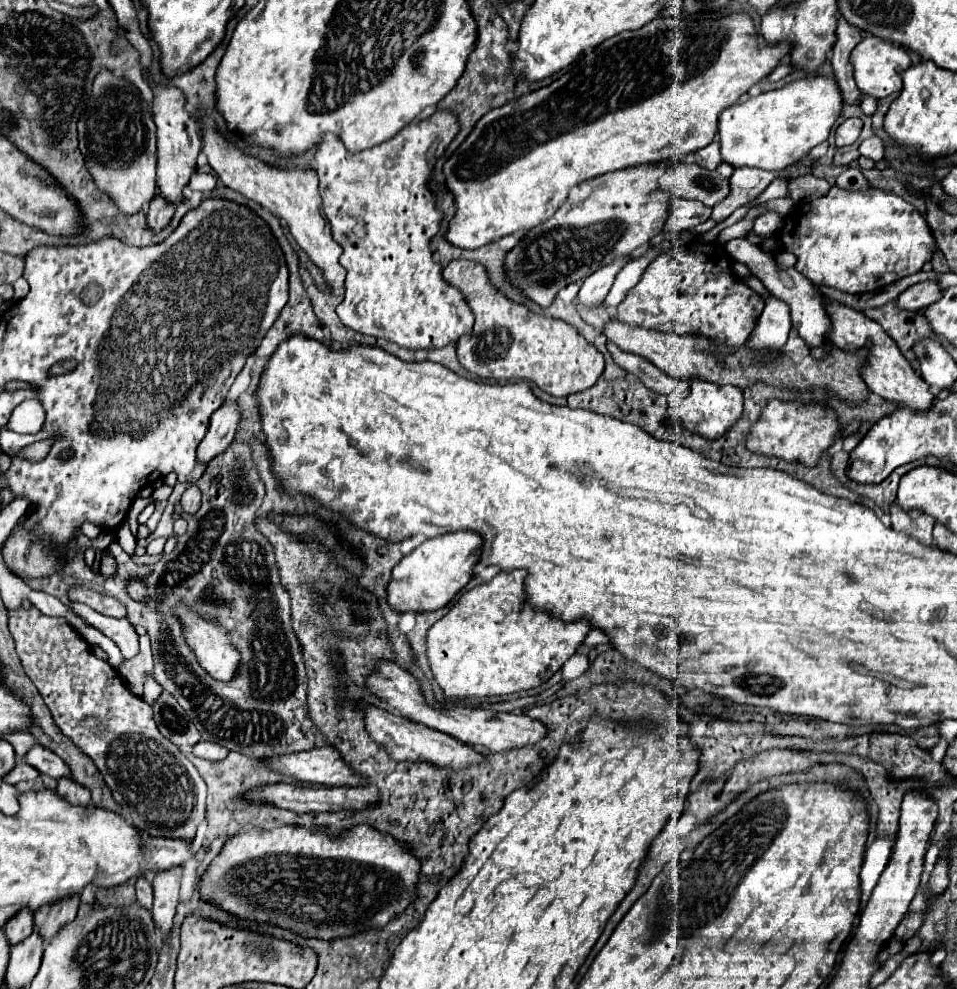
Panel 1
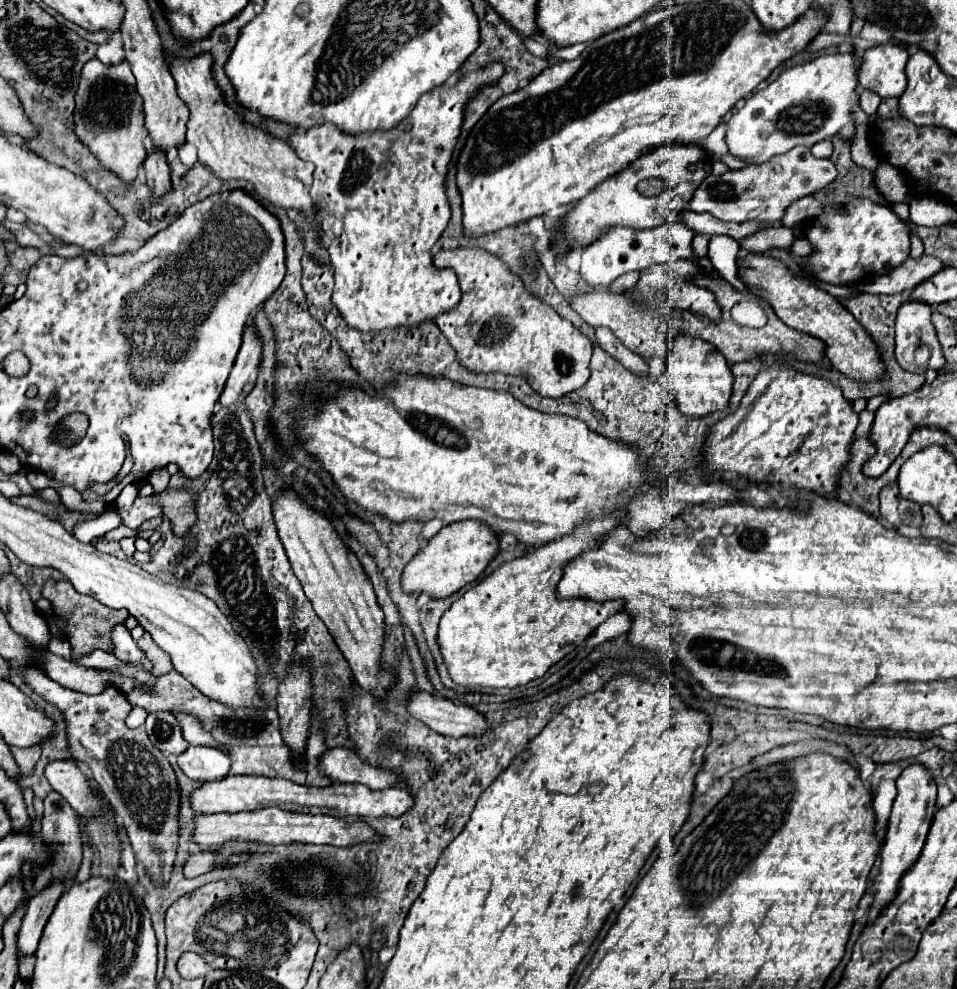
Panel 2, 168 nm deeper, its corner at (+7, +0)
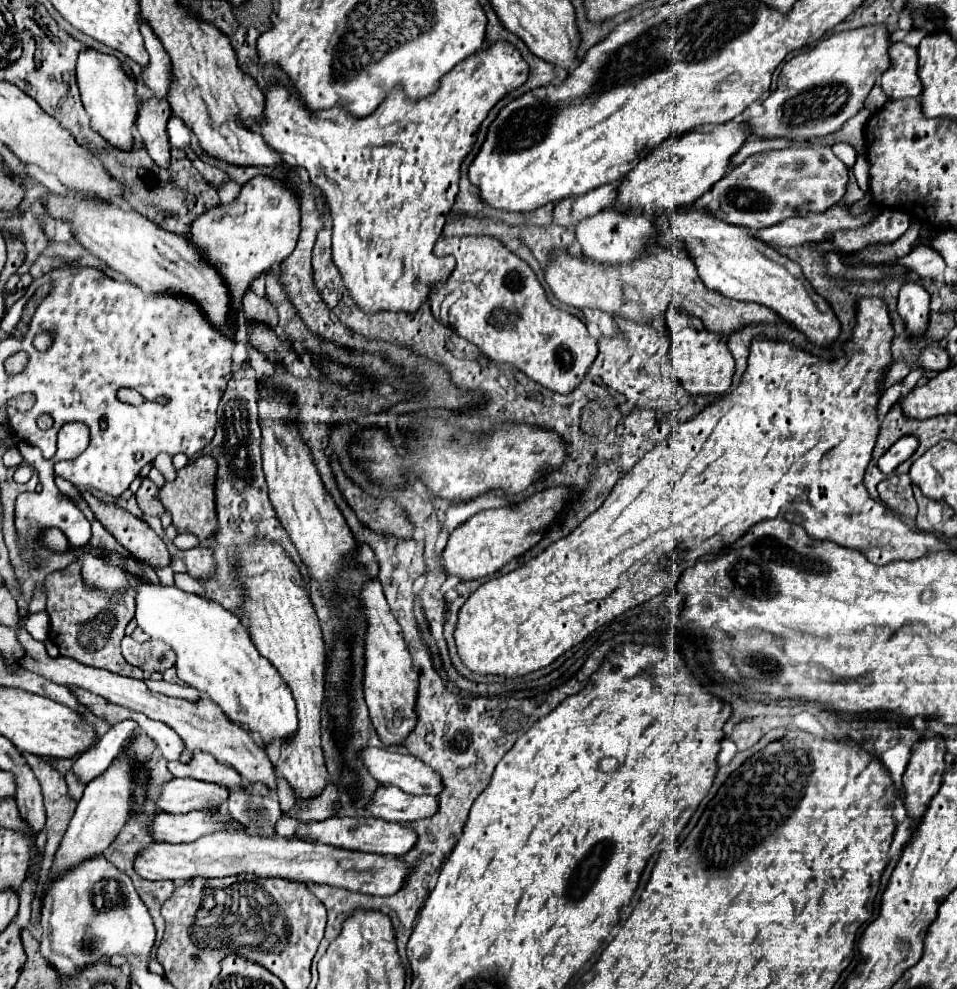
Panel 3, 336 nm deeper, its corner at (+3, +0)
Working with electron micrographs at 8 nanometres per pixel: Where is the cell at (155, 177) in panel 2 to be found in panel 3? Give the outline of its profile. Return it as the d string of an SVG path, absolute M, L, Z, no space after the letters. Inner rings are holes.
M143 99L141 111L139 111L139 125L137 125L137 137L149 151L151 159L167 169L171 165L171 145L167 139L167 121L169 121L169 111L171 107L167 101L155 101Z

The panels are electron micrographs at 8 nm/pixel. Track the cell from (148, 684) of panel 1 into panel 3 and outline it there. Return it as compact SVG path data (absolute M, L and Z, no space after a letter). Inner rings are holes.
M125 719L117 725L113 725L101 739L99 743L89 749L87 753L83 753L75 763L73 763L73 773L75 777L87 785L93 779L97 779L99 775L103 775L107 771L107 767L111 765L111 761L117 757L117 753L121 751L123 743L127 741L127 737L133 733L133 729L137 727L137 723L133 719Z

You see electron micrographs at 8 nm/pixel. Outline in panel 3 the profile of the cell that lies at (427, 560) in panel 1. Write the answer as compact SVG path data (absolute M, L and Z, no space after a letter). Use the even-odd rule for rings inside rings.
M555 487L543 493L535 493L517 507L485 509L473 515L449 535L449 541L443 551L445 573L455 575L461 581L473 581L499 571L505 563L525 553L541 539L541 531L557 519L557 513L565 507L569 495L571 493L567 493L567 489Z

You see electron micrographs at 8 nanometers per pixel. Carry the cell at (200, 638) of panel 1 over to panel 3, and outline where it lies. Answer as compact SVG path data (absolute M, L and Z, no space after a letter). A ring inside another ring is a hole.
M45 529L33 539L49 553L75 553L81 563L81 579L87 587L107 593L135 593L135 619L151 637L167 643L175 655L177 677L195 687L203 697L217 703L233 723L243 723L249 731L257 731L263 743L281 741L297 729L297 709L291 691L285 687L277 669L255 649L247 627L217 601L195 593L185 593L175 585L149 583L131 575L121 565L111 565L105 557L93 555L89 549L71 549L67 537L59 529Z

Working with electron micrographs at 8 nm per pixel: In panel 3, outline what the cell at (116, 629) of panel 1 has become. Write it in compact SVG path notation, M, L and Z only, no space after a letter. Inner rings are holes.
M123 637L121 651L131 665L141 667L145 673L167 671L175 663L173 651L167 645L163 645L163 641L155 641L155 639L137 643L131 637Z

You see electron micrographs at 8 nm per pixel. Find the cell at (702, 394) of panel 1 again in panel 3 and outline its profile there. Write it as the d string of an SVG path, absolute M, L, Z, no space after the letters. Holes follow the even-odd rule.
M671 307L667 311L667 329L671 333L669 359L673 363L673 369L681 381L683 389L693 397L727 393L727 389L731 387L733 373L735 373L733 357L727 349L727 343L721 341L721 337L709 333L697 317L691 317L677 307Z

